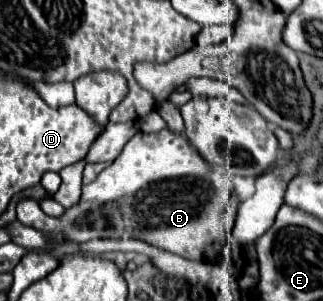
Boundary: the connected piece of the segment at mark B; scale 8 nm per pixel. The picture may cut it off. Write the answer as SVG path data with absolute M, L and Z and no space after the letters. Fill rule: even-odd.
M163 128L161 132L155 132L155 134L137 132L123 146L123 152L119 154L119 158L113 164L109 164L97 176L97 180L93 180L91 184L85 184L81 202L69 208L61 218L49 218L47 214L41 212L37 200L27 198L17 204L17 220L23 222L25 226L33 226L41 232L47 232L49 236L63 236L65 240L75 244L81 244L93 238L135 238L155 248L183 256L187 260L213 264L225 254L223 250L219 250L219 246L225 240L229 240L233 234L237 204L223 214L211 212L209 202L211 202L213 186L209 176L211 176L209 164L201 158L201 154L189 144L189 140L183 134L171 132L169 128Z

